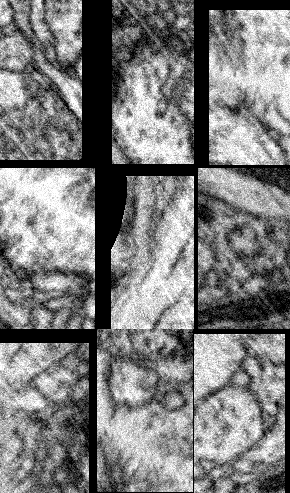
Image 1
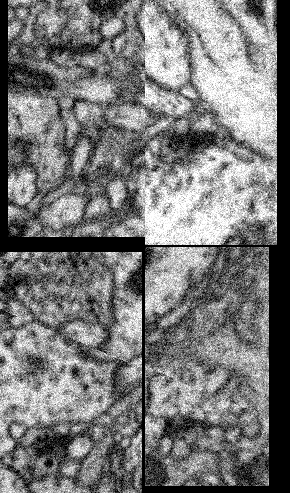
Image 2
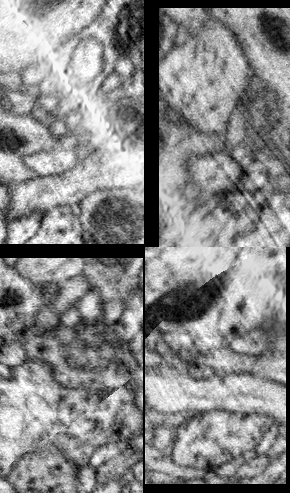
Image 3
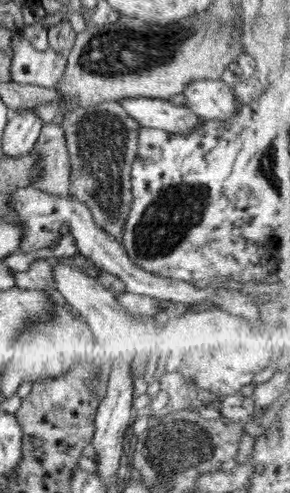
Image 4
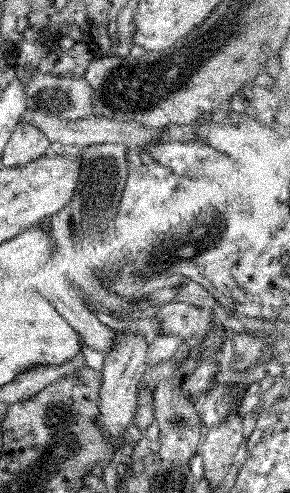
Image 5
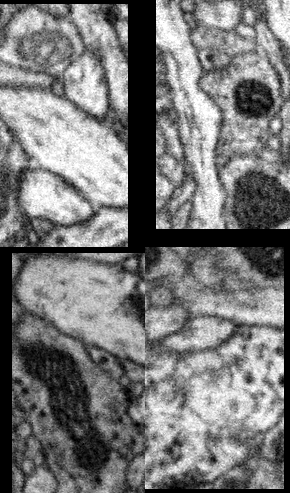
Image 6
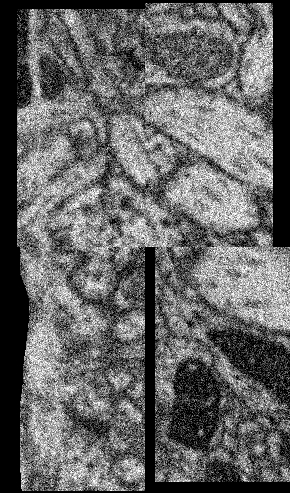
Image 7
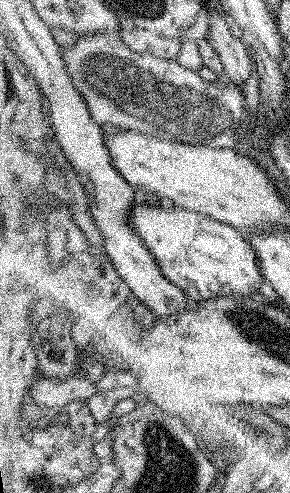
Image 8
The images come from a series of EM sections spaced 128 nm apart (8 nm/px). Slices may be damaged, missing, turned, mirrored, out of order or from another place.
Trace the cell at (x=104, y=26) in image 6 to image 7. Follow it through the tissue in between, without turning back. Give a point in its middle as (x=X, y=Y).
(x=232, y=7)

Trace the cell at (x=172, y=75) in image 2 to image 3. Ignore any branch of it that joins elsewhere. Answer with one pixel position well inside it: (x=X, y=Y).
(x=205, y=82)

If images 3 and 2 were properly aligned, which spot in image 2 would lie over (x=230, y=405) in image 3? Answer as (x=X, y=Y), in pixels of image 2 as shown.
(x=175, y=362)

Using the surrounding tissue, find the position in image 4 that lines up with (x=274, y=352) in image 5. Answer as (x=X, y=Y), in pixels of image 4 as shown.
(x=265, y=322)

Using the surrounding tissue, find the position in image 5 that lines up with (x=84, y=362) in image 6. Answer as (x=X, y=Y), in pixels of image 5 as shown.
(x=42, y=394)

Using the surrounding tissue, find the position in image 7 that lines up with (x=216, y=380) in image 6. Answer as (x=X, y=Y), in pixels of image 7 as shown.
(x=139, y=178)

